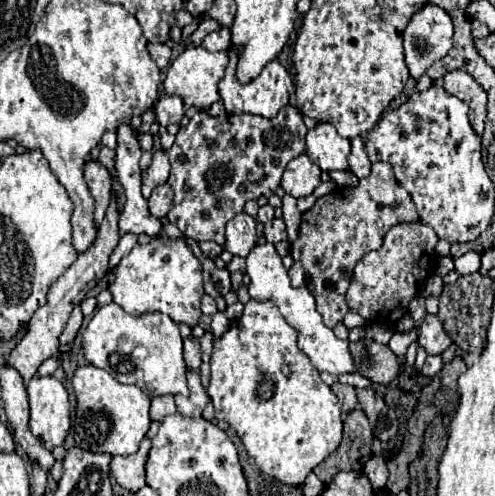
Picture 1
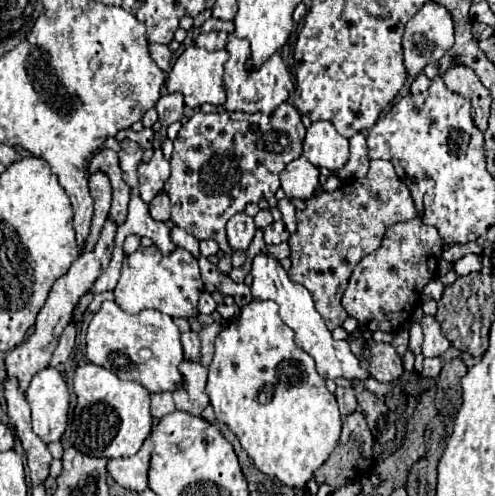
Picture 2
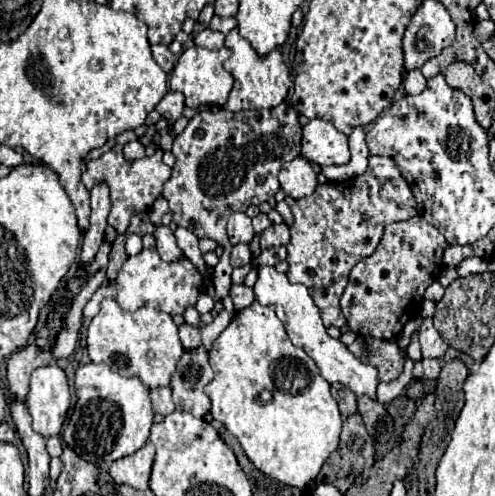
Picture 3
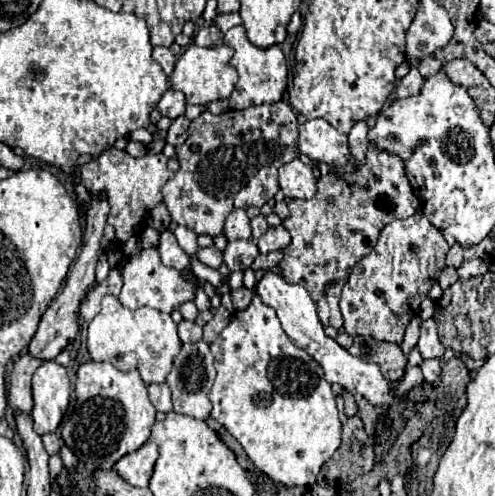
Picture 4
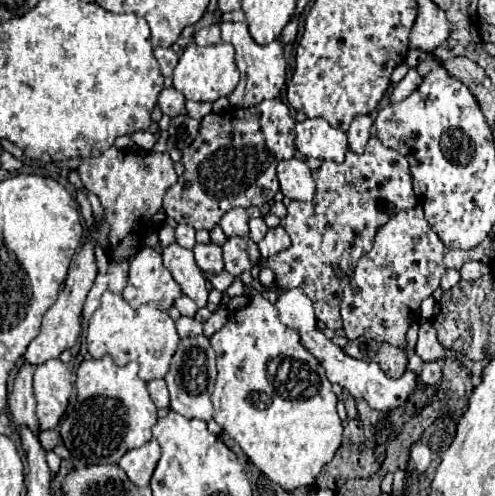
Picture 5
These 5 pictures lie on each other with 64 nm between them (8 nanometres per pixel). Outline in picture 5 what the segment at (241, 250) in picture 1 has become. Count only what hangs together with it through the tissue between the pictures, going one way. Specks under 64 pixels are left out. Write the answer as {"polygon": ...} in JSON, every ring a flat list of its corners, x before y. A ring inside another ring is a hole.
{"polygon":[[232,208,220,220,220,226,228,238,232,236,248,236,248,216,244,208]]}

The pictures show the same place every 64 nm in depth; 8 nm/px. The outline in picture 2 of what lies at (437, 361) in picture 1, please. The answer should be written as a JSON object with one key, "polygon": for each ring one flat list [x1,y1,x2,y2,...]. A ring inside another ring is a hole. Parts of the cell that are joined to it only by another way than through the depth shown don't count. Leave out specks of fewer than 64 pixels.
{"polygon":[[426,358,426,360,424,360,424,370,422,370,424,376,428,376,428,378,436,378,436,376,440,374,440,370,442,370,442,362,440,362,440,358]]}

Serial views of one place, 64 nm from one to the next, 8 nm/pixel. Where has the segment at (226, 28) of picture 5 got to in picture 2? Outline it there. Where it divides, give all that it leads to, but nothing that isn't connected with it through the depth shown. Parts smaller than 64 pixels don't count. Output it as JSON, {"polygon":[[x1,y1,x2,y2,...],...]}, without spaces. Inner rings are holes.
{"polygon":[[230,34,226,50,230,54,230,60,224,66,224,90,226,90,226,104,224,108,228,112,240,110,240,112,262,112,262,114,272,114,282,102,288,100,290,91,295,89,295,83,289,70,286,70,280,54,274,54,268,62,260,66,260,70,246,70,244,62,248,58,248,42,236,38]]}

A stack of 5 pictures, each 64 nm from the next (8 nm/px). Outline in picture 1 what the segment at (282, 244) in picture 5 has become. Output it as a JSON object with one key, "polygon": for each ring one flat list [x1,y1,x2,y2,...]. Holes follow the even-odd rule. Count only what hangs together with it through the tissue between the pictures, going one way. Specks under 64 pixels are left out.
{"polygon":[[282,218,268,220,268,224,264,224,264,238,266,238,268,242,272,242,272,244,286,240,286,226,284,226,284,220,282,220]]}

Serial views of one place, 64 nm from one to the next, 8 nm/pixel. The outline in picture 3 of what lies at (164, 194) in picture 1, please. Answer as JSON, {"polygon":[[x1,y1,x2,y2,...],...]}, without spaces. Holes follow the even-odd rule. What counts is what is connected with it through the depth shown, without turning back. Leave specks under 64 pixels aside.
{"polygon":[[160,196,160,198,150,206,148,214,150,214,150,220,152,220,154,224,164,224,164,226,168,226,170,220,172,220,172,214,170,214,170,208,168,208,168,202,166,202,164,196]]}

